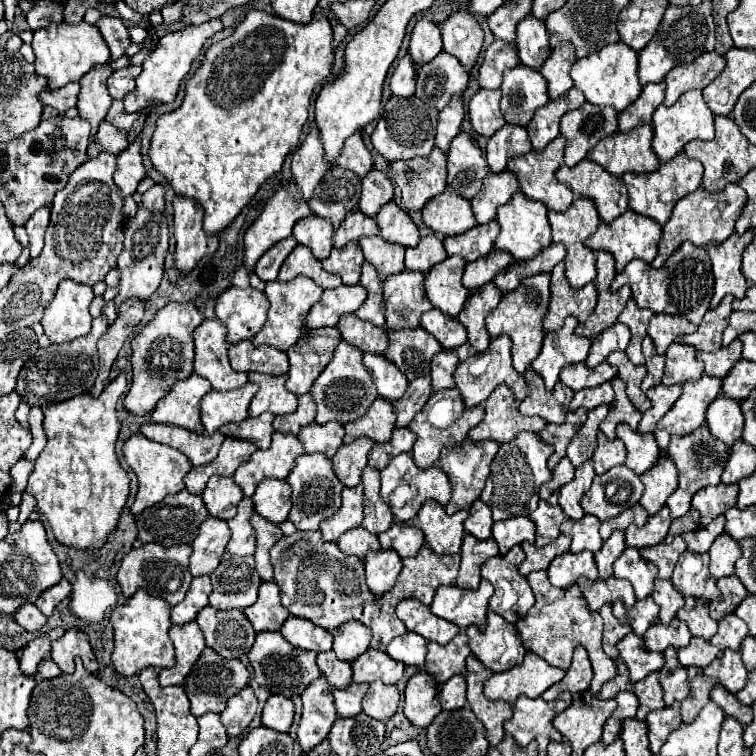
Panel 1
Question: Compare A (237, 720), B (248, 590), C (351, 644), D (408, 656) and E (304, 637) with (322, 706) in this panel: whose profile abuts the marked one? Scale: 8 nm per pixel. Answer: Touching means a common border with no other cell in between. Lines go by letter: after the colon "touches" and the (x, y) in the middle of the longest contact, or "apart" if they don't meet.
A: apart
B: apart
C: apart
D: apart
E: apart

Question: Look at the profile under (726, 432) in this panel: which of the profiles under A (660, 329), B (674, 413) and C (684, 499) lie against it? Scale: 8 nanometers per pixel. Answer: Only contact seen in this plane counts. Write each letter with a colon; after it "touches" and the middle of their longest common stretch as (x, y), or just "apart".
A: apart
B: touches (709, 404)
C: touches (716, 437)

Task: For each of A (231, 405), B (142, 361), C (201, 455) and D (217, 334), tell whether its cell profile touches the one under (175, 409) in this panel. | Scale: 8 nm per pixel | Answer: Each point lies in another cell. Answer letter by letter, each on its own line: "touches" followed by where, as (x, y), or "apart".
A: touches (200, 411)
B: touches (169, 391)
C: touches (179, 426)
D: touches (205, 379)

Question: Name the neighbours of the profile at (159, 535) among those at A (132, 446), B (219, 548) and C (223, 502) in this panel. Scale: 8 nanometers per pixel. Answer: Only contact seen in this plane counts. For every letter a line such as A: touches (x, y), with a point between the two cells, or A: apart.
A: touches (159, 501)
B: touches (198, 530)
C: touches (205, 505)

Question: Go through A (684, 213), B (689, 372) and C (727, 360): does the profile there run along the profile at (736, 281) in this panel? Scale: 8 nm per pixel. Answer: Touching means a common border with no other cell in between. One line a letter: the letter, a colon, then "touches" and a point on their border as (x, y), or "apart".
A: touches (719, 242)
B: apart
C: apart

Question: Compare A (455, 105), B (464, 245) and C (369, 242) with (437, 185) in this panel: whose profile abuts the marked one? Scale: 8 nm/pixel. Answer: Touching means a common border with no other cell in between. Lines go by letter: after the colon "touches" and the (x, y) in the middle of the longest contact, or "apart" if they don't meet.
A: touches (440, 149)
B: apart
C: apart

